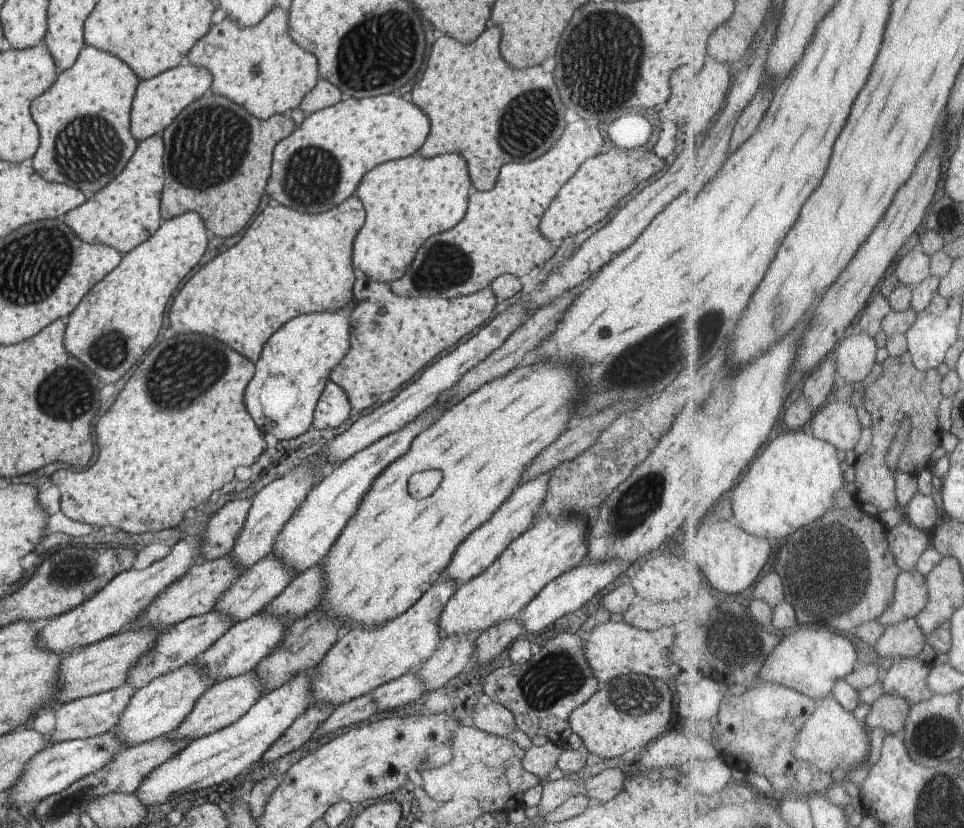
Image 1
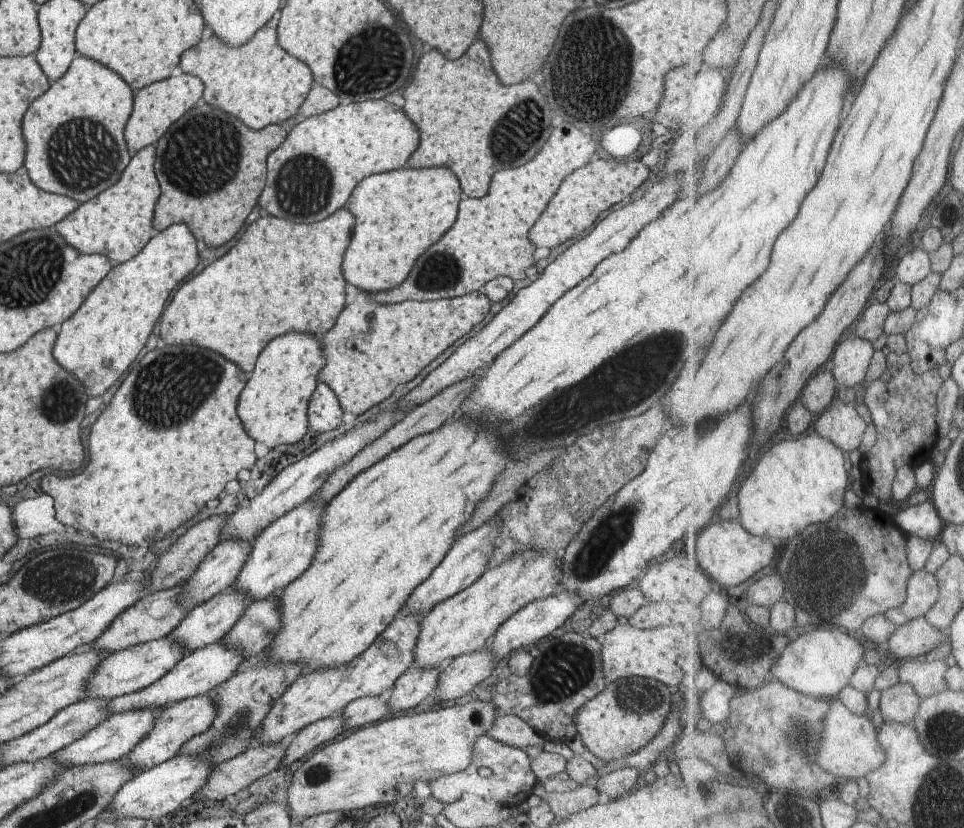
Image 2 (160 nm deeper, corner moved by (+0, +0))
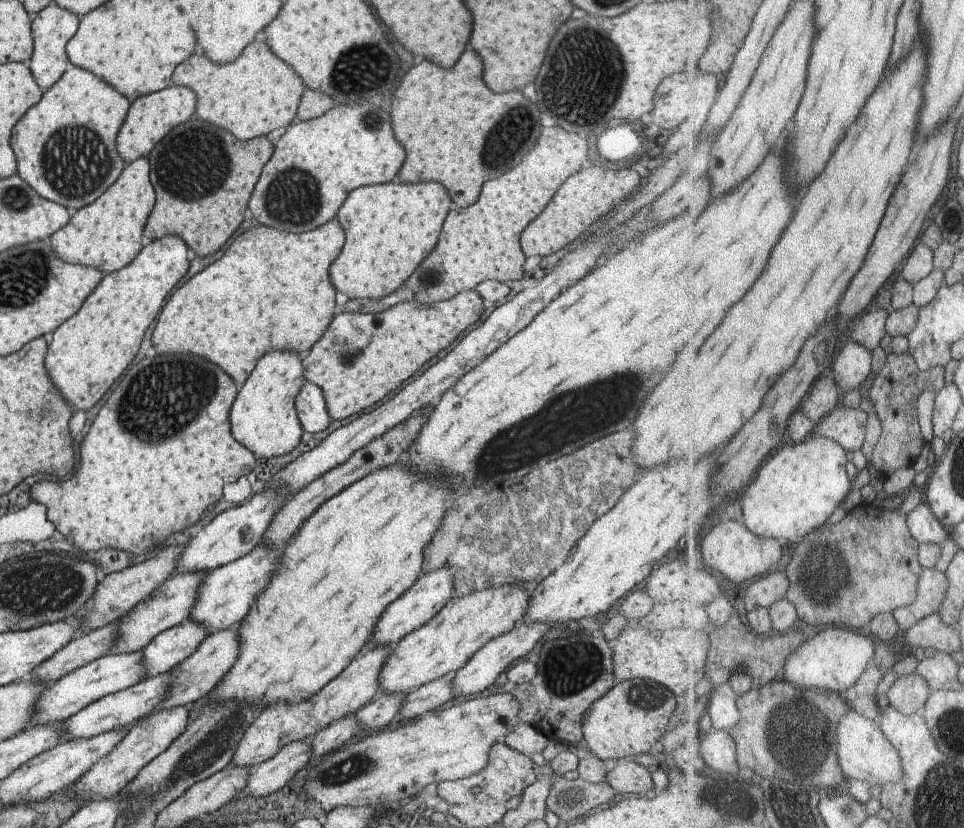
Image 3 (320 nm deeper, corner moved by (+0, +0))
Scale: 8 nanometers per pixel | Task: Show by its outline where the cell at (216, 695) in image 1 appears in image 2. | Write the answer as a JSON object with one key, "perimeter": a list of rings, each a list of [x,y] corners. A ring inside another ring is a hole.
{"perimeter":[[[208,694],[195,695],[176,703],[167,704],[154,716],[151,728],[146,732],[146,735],[119,760],[132,767],[134,774],[138,775],[152,766],[175,757],[177,749],[192,736],[203,732],[213,719],[214,705]]]}

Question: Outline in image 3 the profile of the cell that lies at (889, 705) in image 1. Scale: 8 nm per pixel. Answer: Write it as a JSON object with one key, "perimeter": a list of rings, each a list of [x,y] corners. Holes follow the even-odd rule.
{"perimeter":[[[915,672],[899,676],[887,692],[889,704],[902,713],[912,715],[921,713],[934,693],[931,683],[923,675]]]}

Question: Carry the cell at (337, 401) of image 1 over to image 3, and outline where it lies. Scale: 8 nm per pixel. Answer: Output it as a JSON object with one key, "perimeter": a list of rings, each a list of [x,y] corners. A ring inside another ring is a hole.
{"perimeter":[[[304,381],[299,387],[294,400],[294,409],[300,427],[308,433],[322,431],[329,422],[322,390],[309,381]]]}

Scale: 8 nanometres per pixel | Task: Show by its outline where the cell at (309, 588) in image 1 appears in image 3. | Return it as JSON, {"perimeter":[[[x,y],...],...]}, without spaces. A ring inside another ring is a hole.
{"perimeter":[[[238,628],[223,629],[204,636],[198,647],[187,657],[170,669],[166,682],[166,695],[152,708],[149,714],[159,713],[178,706],[191,706],[193,702],[205,697],[215,683],[230,669],[238,653]]]}

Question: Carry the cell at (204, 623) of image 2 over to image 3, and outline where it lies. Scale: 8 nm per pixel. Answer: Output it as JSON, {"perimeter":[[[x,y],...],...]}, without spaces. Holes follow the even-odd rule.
{"perimeter":[[[189,619],[157,634],[140,652],[143,679],[169,672],[198,647],[205,635],[204,627]]]}

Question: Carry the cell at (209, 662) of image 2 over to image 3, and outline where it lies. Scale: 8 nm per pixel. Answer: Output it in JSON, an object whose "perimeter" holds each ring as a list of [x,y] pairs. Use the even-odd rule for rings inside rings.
{"perimeter":[[[170,670],[154,677],[139,680],[133,686],[115,691],[94,700],[91,704],[83,707],[79,712],[72,714],[62,721],[62,731],[59,742],[71,739],[87,739],[107,731],[115,731],[147,716],[152,708],[166,695],[166,682],[170,677]]]}

